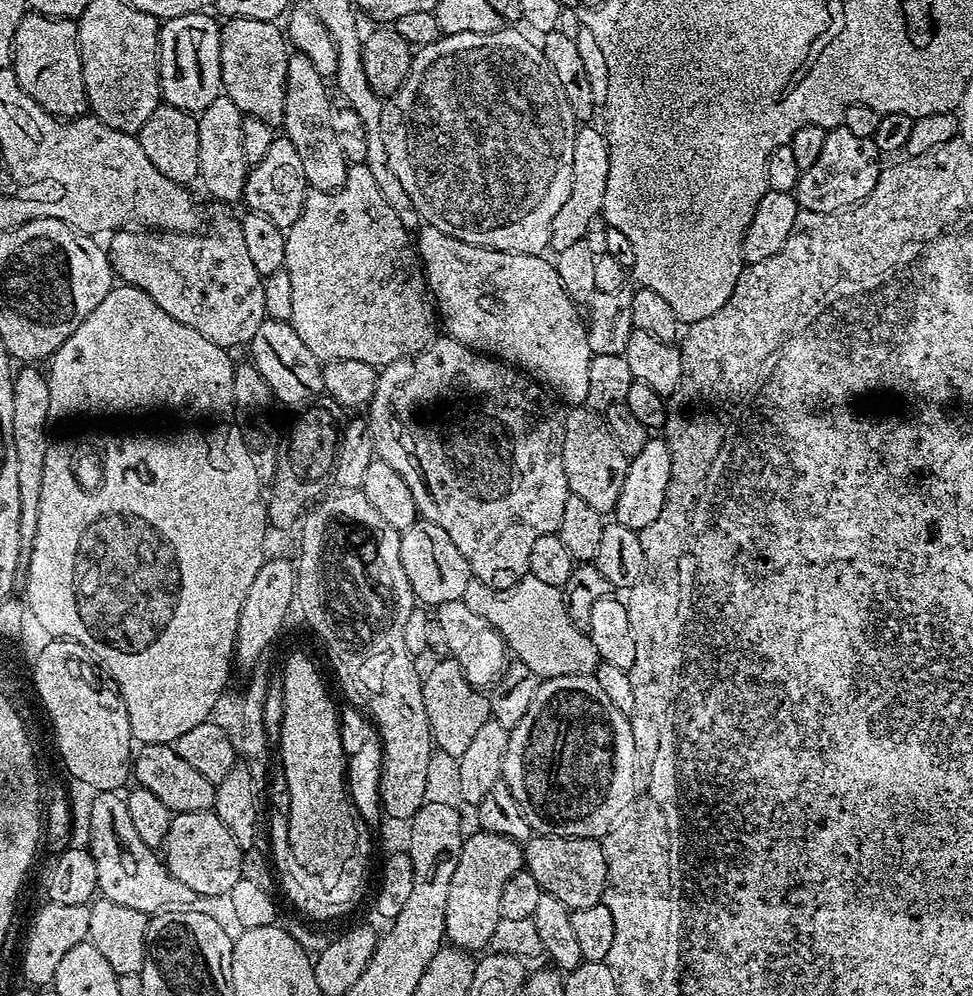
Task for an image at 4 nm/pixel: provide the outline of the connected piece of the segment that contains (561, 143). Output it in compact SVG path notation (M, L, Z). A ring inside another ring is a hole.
M504 26L499 32L486 34L441 35L440 39L432 44L423 45L413 55L410 74L406 82L402 82L402 86L394 95L387 97L382 114L382 138L386 142L386 154L390 166L398 177L398 182L402 182L406 194L410 194L410 202L416 208L417 217L423 223L438 226L438 230L462 242L470 242L483 248L539 256L548 248L554 214L562 210L562 202L570 194L574 138L578 121L574 118L574 114L570 114L566 94L562 94L559 86L556 85L543 51L537 45L535 48L522 33L515 32L516 30L515 27Z

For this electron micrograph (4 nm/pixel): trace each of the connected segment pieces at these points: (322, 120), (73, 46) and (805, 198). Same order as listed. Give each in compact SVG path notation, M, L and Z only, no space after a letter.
M297 52L289 55L280 124L283 133L294 143L298 156L302 158L303 172L315 191L340 188L350 167L332 120L325 84L325 77L318 74L310 58Z
M25 11L18 30L14 30L10 67L18 78L18 86L53 116L75 118L89 111L75 19Z
M842 126L825 131L822 152L814 166L803 169L794 193L797 204L805 212L840 212L861 204L874 190L880 177L882 153L872 138L858 138Z

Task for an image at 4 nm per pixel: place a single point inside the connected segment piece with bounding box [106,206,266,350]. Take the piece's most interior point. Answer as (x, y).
(210, 285)

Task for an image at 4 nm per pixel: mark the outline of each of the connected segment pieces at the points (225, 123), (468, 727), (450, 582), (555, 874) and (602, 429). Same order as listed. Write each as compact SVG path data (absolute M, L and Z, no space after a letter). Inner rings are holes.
M221 95L214 98L214 102L210 102L210 106L206 106L206 110L198 113L196 125L198 126L198 162L200 163L199 183L204 183L204 188L210 195L214 196L216 201L223 202L225 205L235 205L244 199L244 187L246 186L246 178L248 177L249 165L246 162L246 154L242 154L242 122L245 115L240 113L238 106L234 106L234 102L230 102L230 98Z
M443 659L429 670L428 676L426 672L423 677L422 702L426 708L428 730L432 735L433 745L439 751L441 748L446 755L458 758L465 753L471 738L490 717L488 696L464 677L464 671L456 660Z
M417 518L400 532L400 558L402 570L406 570L406 578L410 578L412 595L424 606L439 606L461 599L466 586L474 580L466 558L462 558L458 546L450 542L450 534L446 534L442 526L434 526L434 522L423 518Z
M536 834L523 845L523 849L526 871L534 874L534 879L538 881L541 892L554 894L554 898L558 898L558 902L562 902L569 910L594 906L603 901L604 888L608 885L608 867L604 849L596 840L583 840L577 836L541 836Z
M576 406L563 417L564 441L562 442L562 466L564 482L571 495L582 498L586 506L594 506L601 514L615 509L618 494L622 490L624 475L628 469L629 457L618 450L618 442L610 434L601 413L593 412L587 406Z

